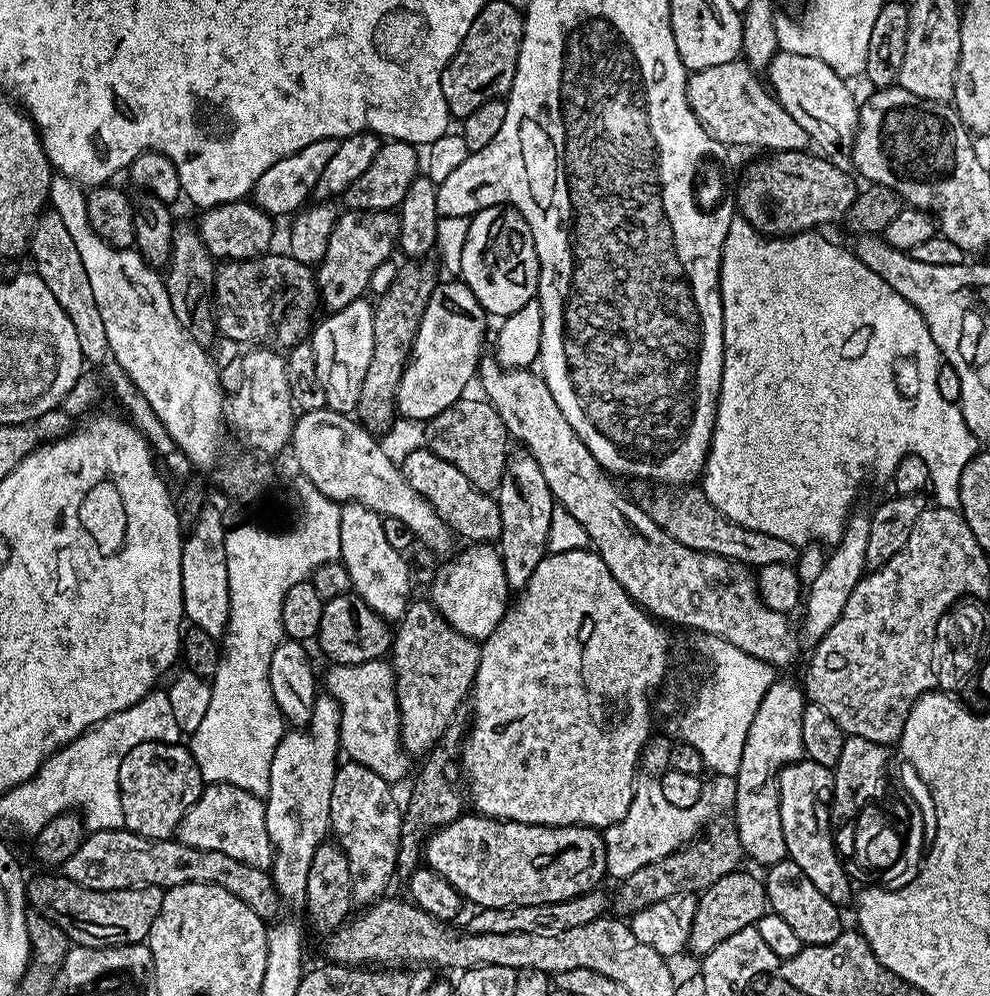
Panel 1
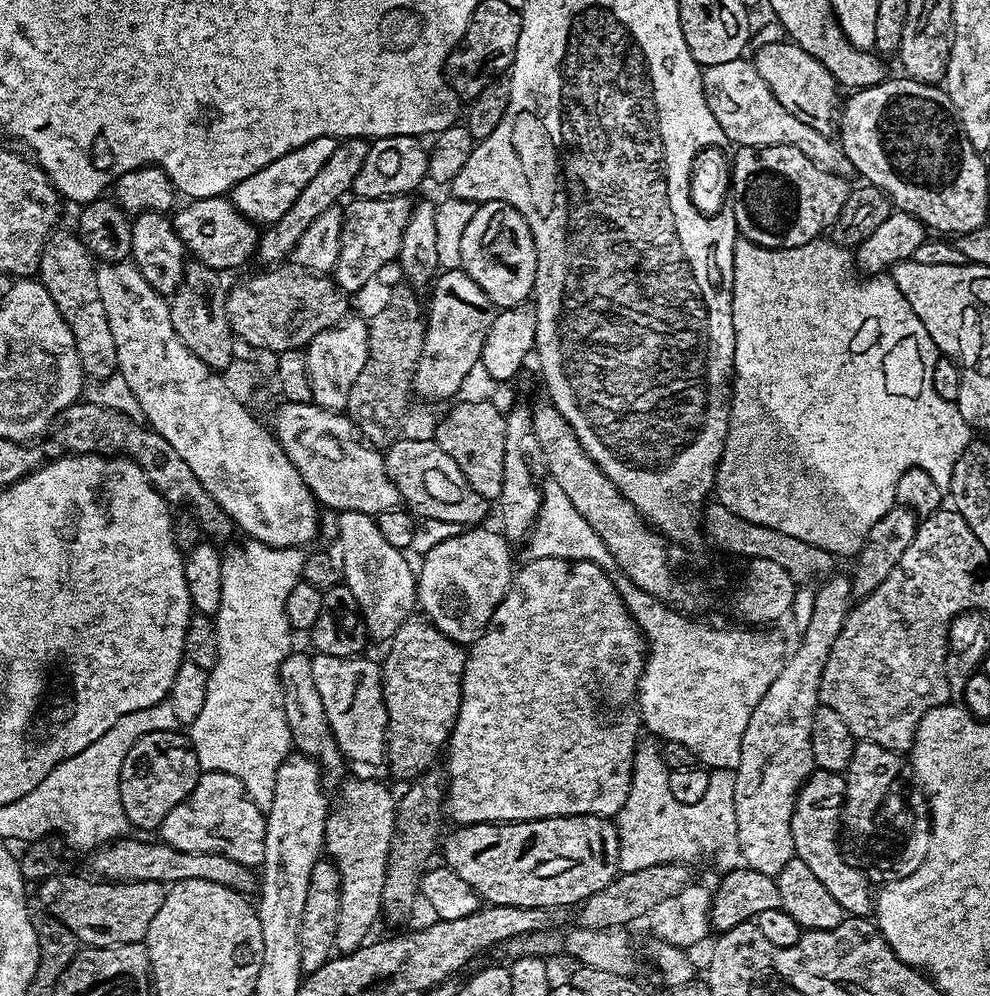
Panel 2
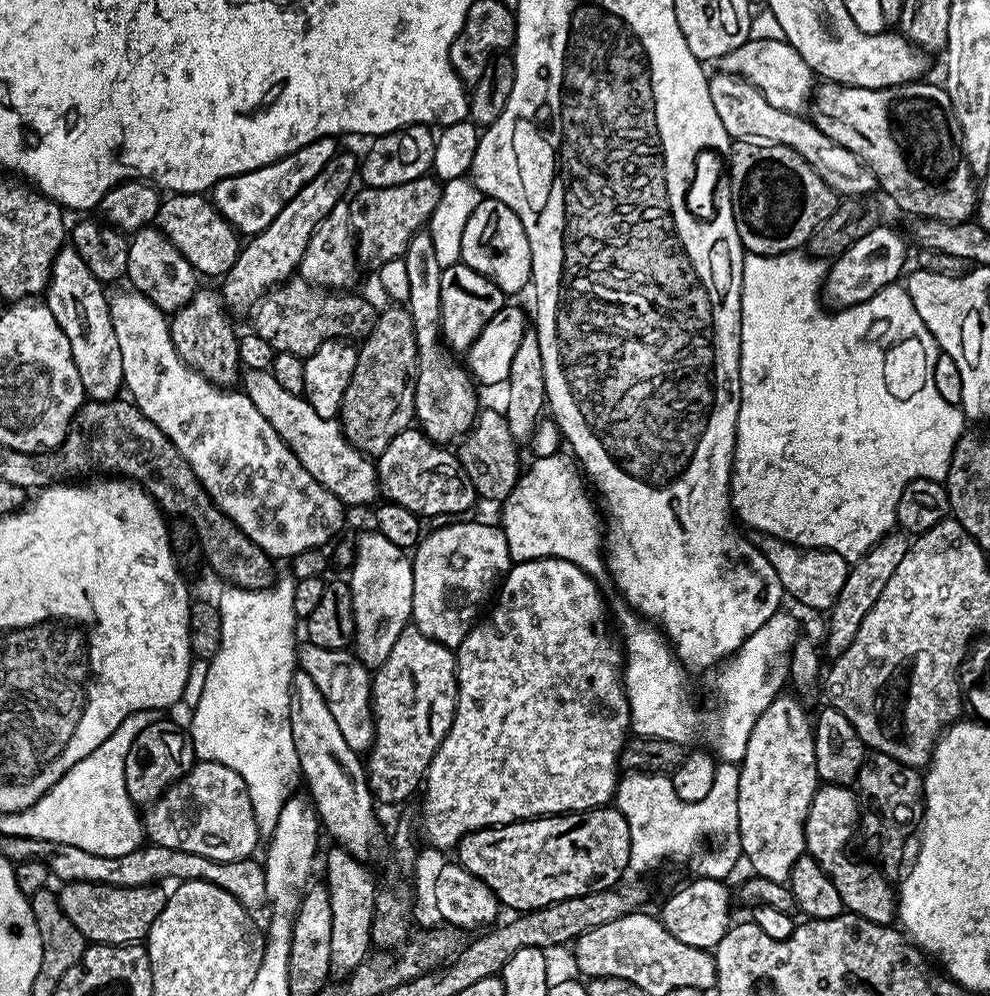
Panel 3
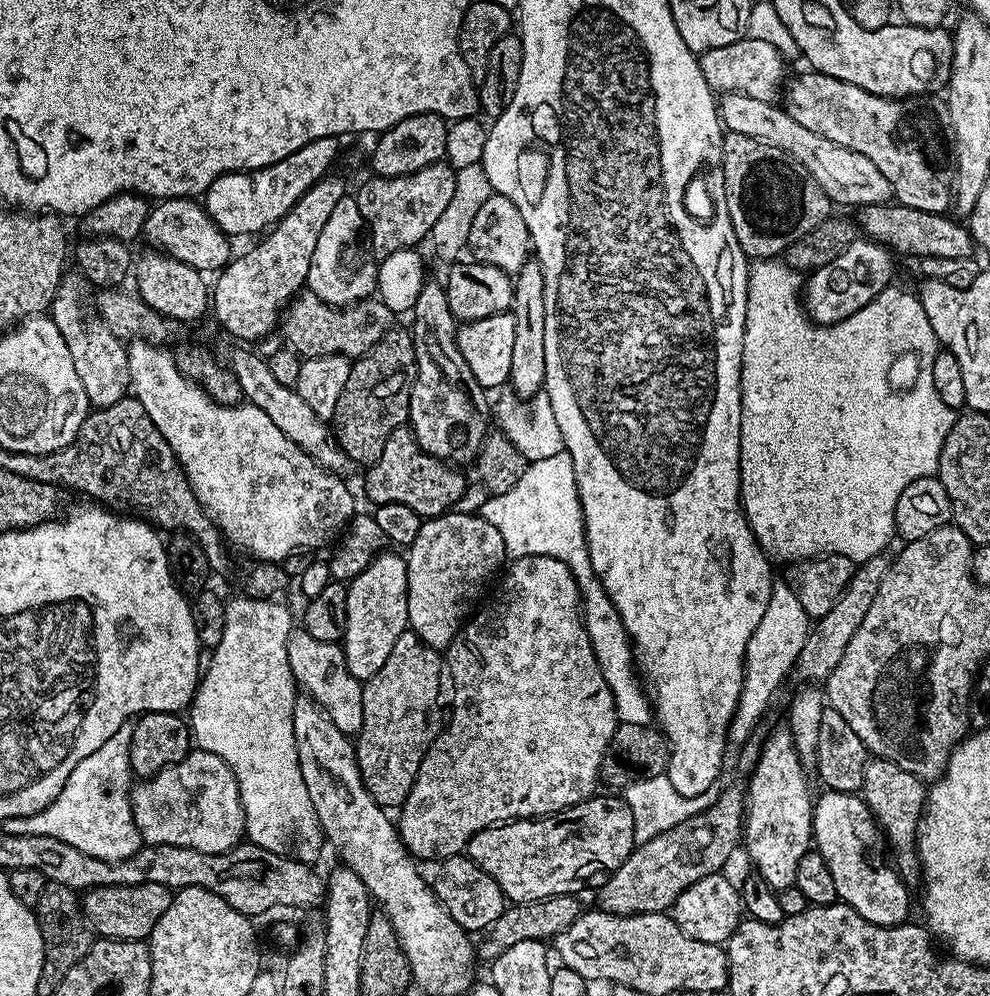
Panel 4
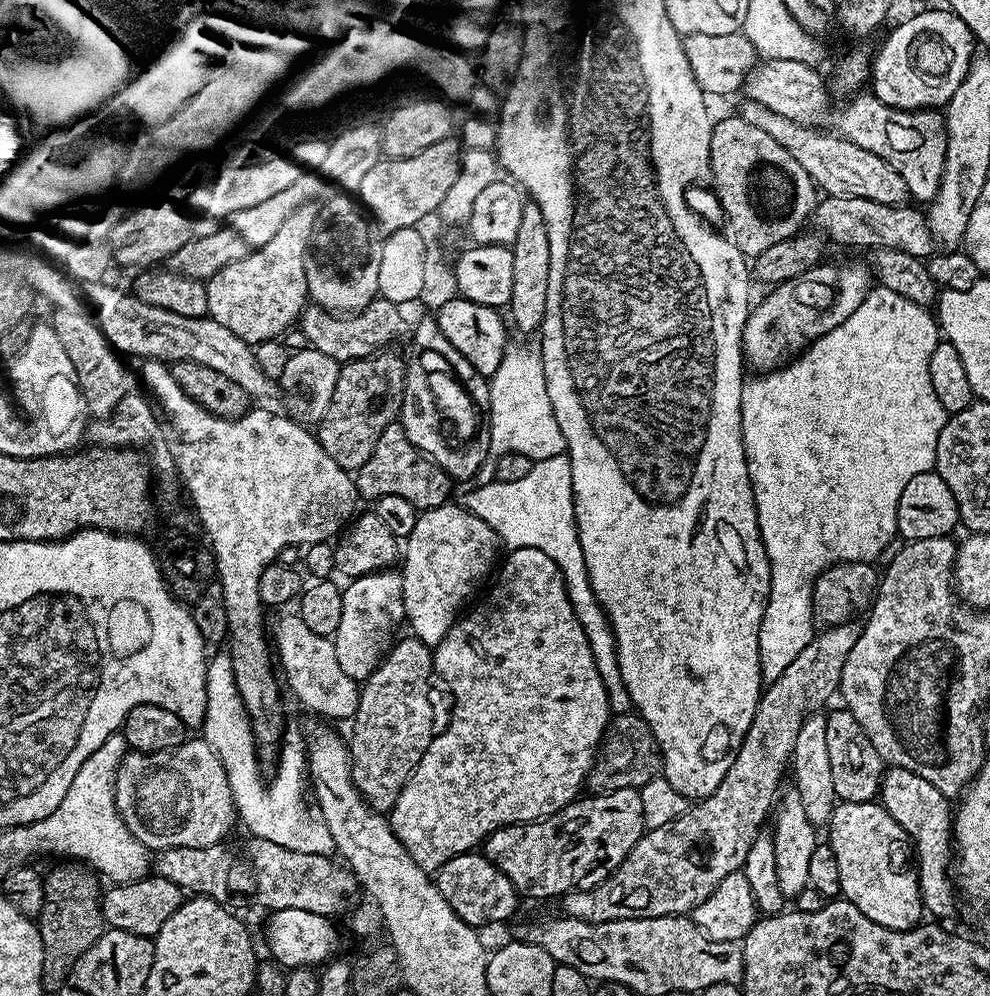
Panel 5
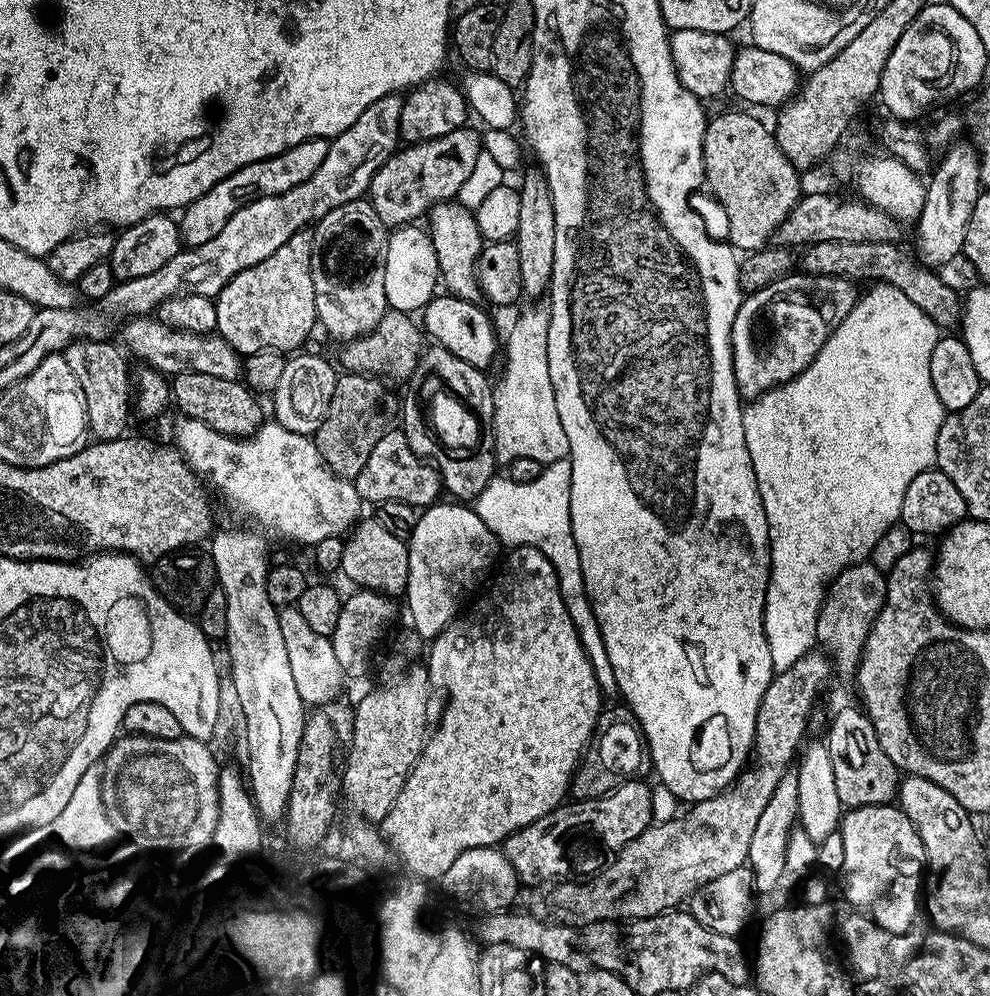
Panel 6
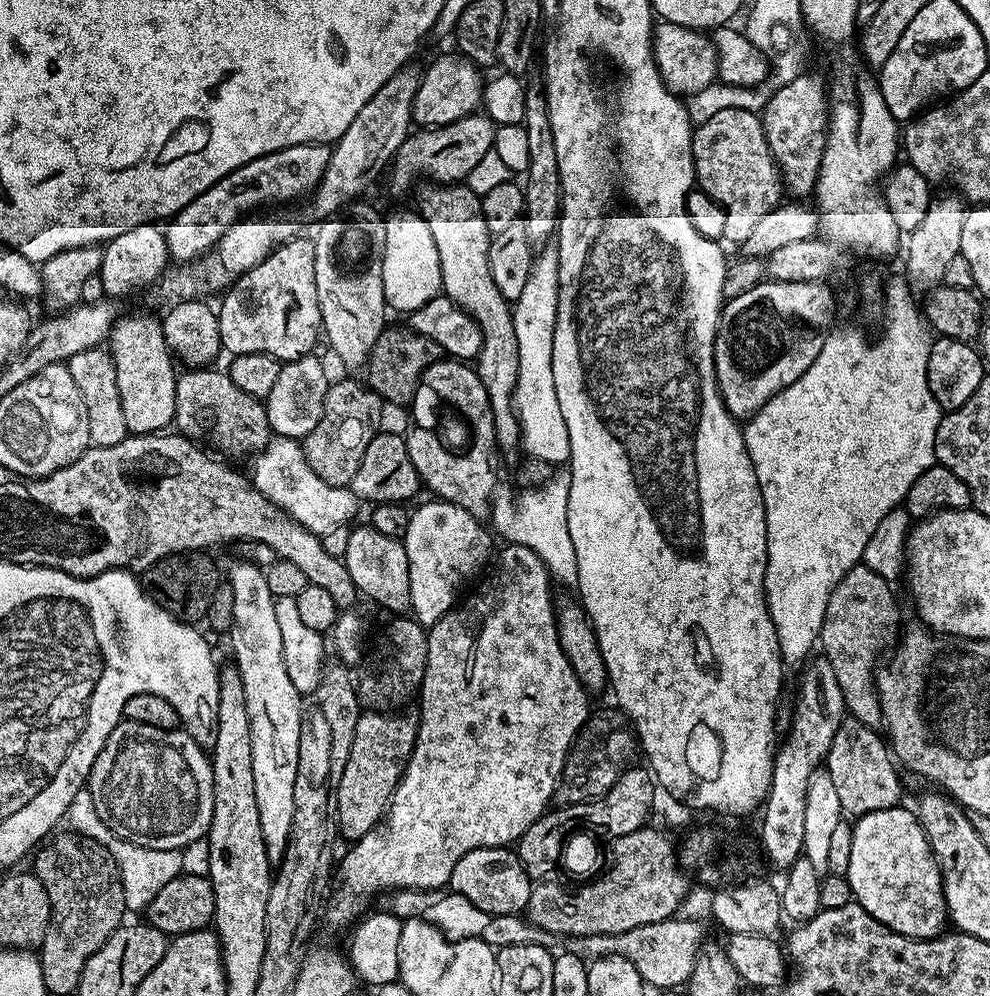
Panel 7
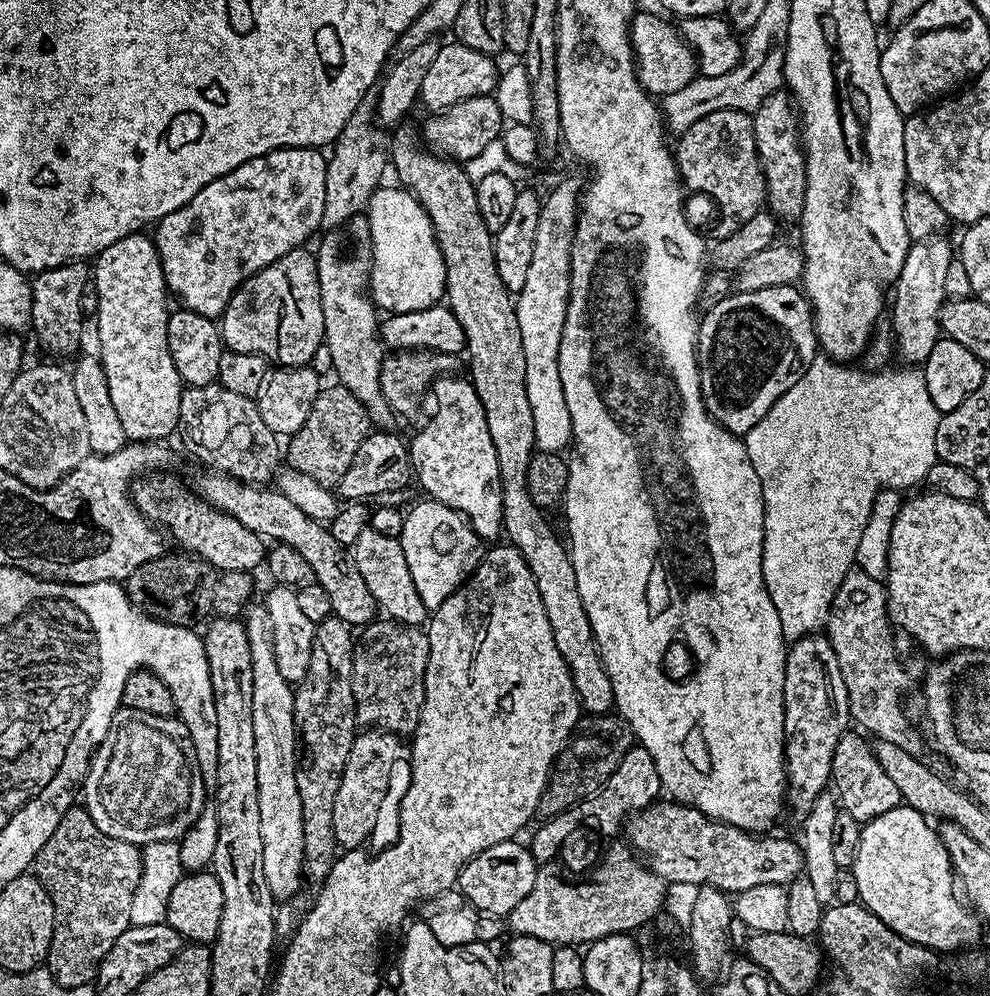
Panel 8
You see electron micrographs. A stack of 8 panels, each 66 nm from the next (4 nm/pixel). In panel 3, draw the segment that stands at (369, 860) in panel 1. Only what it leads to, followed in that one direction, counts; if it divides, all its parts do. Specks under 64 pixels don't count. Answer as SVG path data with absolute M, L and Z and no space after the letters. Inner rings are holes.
M332 846L328 857L323 857L323 883L328 885L330 894L330 914L333 917L330 933L330 970L332 976L343 978L351 974L373 951L371 923L374 917L375 896L378 883L372 877L369 865L351 856L346 849Z

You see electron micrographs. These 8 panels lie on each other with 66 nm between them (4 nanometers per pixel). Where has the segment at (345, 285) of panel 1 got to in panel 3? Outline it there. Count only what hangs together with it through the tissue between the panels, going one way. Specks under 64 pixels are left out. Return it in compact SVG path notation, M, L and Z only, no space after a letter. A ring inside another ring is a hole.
M431 175L420 176L414 182L402 182L402 186L386 186L385 188L359 189L356 197L353 195L347 201L350 210L352 229L356 231L356 254L365 269L375 269L377 266L401 259L414 233L421 231L434 214L435 207L439 204L441 181Z

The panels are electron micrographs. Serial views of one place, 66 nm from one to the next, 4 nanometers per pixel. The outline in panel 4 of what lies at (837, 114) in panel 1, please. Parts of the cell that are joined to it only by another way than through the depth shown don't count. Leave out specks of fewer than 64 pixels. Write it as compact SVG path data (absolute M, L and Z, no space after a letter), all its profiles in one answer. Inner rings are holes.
M751 38L730 42L730 46L714 46L699 57L700 69L713 93L742 92L750 98L761 99L766 103L781 99L782 85L785 83L784 60L782 53L774 46L770 46L770 42Z

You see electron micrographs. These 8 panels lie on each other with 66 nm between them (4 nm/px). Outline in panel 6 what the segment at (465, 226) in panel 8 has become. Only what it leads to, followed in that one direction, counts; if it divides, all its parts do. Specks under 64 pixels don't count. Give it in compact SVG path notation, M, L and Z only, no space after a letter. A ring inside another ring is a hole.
M456 200L440 201L428 213L428 233L438 258L441 283L449 295L464 301L479 303L482 298L476 278L476 262L484 245L484 237L477 225L475 215Z

